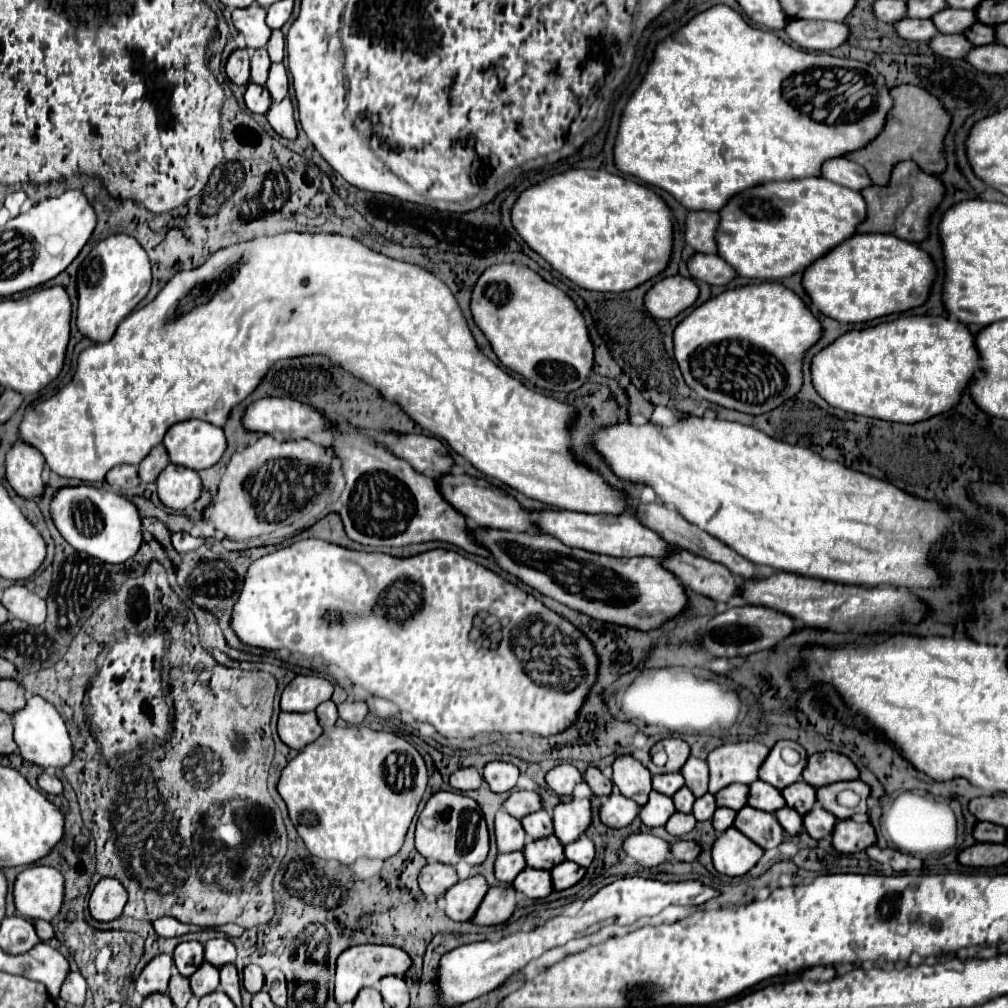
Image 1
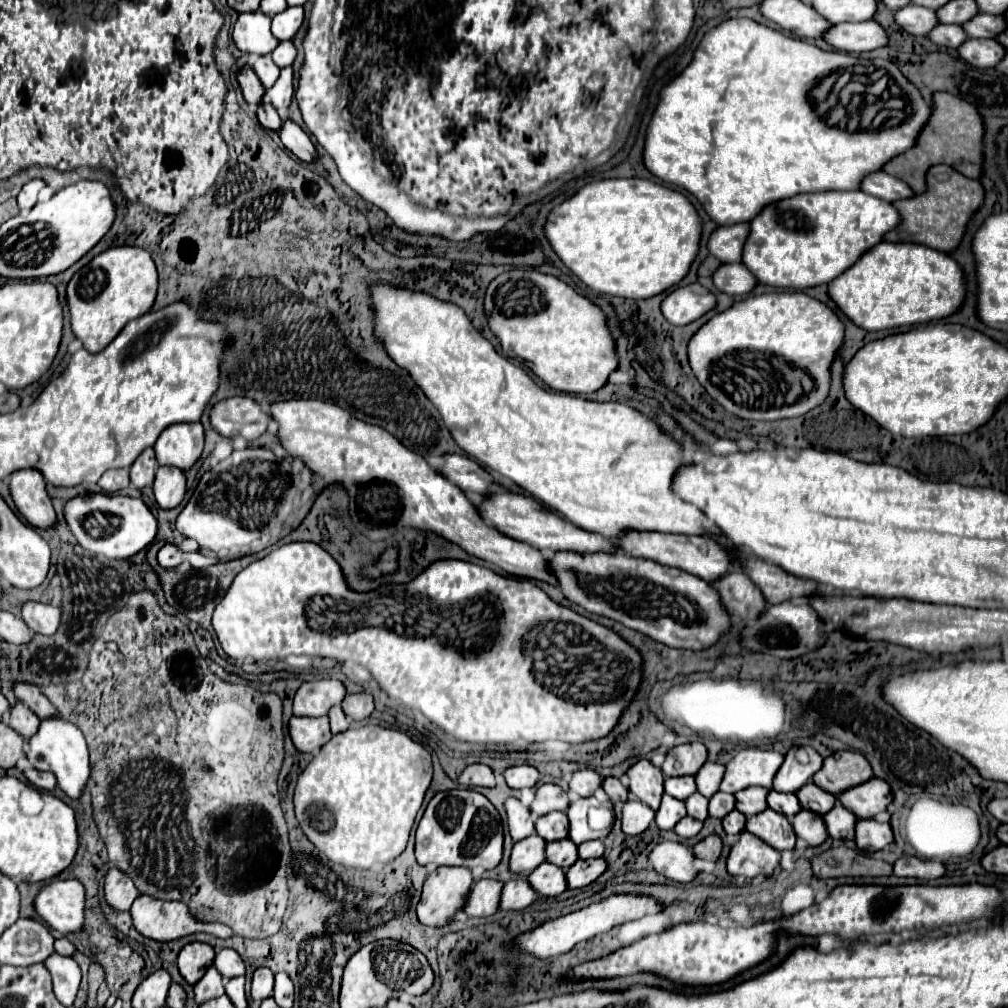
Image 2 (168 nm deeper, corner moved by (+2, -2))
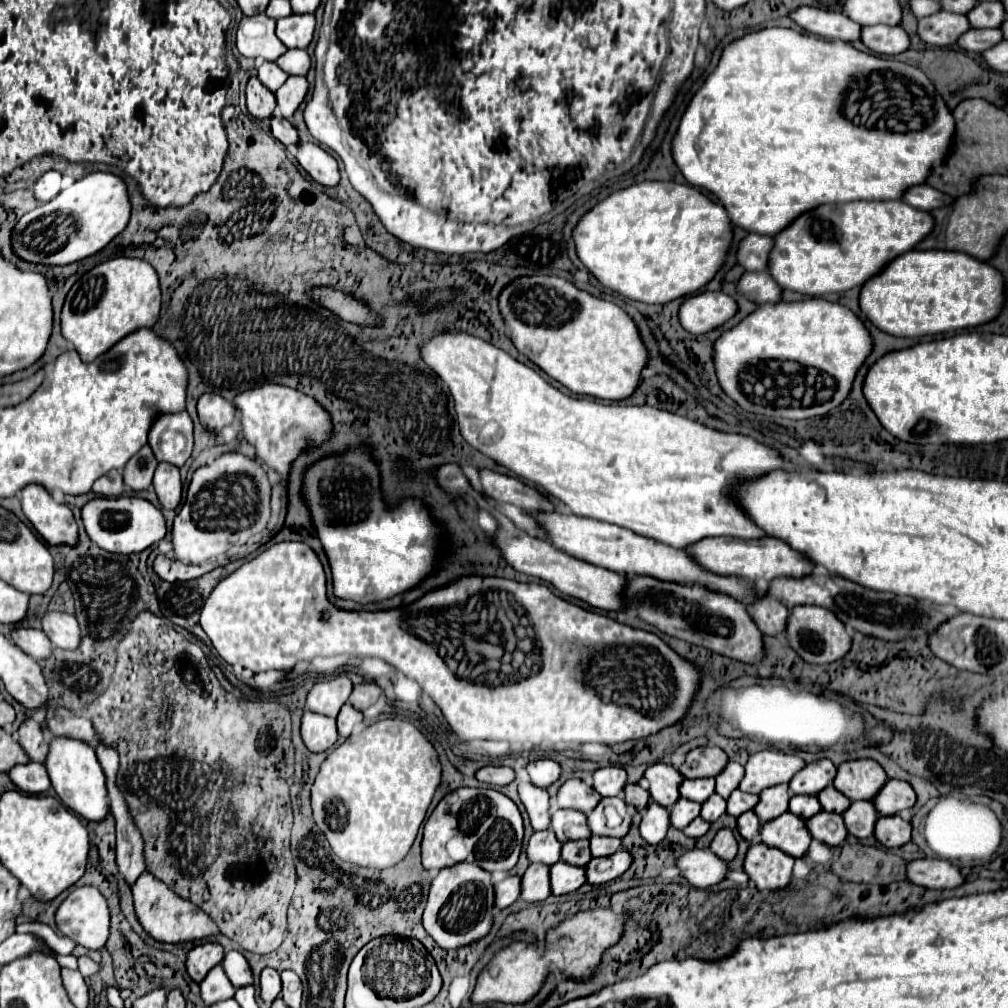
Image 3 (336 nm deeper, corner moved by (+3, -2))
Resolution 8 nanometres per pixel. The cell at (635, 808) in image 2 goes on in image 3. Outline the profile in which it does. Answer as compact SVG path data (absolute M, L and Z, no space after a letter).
M650 802L646 806L646 810L642 812L642 822L640 822L640 836L648 842L648 844L658 844L666 832L670 828L668 822L668 810L664 806L658 806L654 802Z

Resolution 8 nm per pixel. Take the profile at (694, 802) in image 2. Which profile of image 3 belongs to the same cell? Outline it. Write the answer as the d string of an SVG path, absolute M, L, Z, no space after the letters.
M712 794L706 802L702 802L702 810L700 810L700 816L706 820L706 822L714 822L716 818L720 818L722 814L726 812L726 800L718 794Z

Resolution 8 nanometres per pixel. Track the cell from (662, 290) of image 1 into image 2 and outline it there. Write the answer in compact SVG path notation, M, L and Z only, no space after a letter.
M689 284L671 292L663 300L661 310L671 324L685 326L699 320L701 316L711 312L715 306L717 306L715 294L711 294L701 284Z

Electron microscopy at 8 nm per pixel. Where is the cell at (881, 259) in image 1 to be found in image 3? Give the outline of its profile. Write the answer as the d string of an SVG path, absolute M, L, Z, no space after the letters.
M910 250L868 278L858 296L866 318L892 336L928 336L994 320L1002 308L1002 276L998 270L964 252Z

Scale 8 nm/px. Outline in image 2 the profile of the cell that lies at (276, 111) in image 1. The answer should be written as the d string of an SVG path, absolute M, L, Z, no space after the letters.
M285 120L279 130L279 138L285 144L285 148L291 150L301 162L315 162L317 160L315 144L295 122Z

